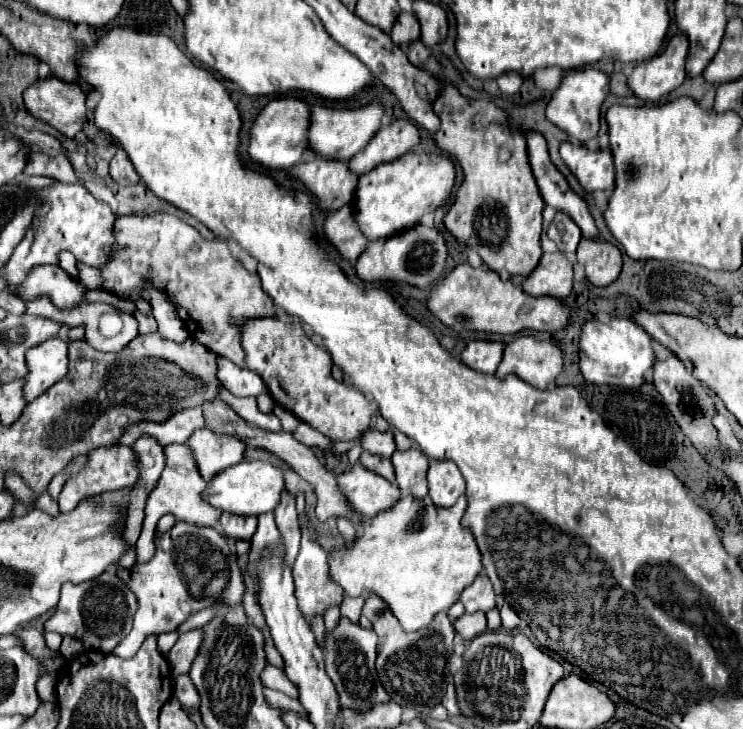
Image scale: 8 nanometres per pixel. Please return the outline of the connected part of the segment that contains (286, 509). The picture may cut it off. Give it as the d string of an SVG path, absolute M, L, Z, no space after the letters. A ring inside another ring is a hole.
M288 490L282 492L282 498L274 508L274 516L276 516L276 526L286 544L286 564L292 566L296 560L296 552L300 550L300 526L298 526L296 502Z

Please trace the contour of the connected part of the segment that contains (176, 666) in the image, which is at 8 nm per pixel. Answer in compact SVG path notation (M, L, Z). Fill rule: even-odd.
M188 630L180 634L172 650L168 652L168 662L172 666L172 674L188 674L188 668L192 664L192 656L196 656L196 648L200 646L200 630Z

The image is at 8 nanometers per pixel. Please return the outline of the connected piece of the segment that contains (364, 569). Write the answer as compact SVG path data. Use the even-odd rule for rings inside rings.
M402 494L402 498L392 508L376 514L370 520L362 520L362 536L356 536L352 544L330 552L330 580L342 586L344 596L360 596L368 592L382 598L392 610L392 614L398 618L404 632L426 628L432 618L438 612L448 610L460 598L460 592L468 584L472 584L476 574L482 572L480 552L474 542L474 536L460 526L464 510L466 496L462 496L452 508L436 508L430 500L412 500L412 496Z

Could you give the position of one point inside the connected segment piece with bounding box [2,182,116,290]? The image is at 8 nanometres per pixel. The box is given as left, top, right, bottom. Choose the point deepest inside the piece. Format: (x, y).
(68, 217)

